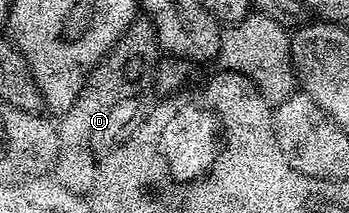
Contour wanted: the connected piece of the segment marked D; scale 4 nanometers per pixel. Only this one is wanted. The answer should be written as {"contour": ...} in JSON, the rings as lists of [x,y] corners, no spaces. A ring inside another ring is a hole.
{"contour":[[[140,17],[120,42],[92,68],[76,103],[58,123],[60,151],[56,154],[54,175],[70,193],[91,196],[100,181],[100,151],[115,151],[121,143],[131,139],[144,122],[154,99],[156,68],[161,55],[156,26],[147,17]]]}

